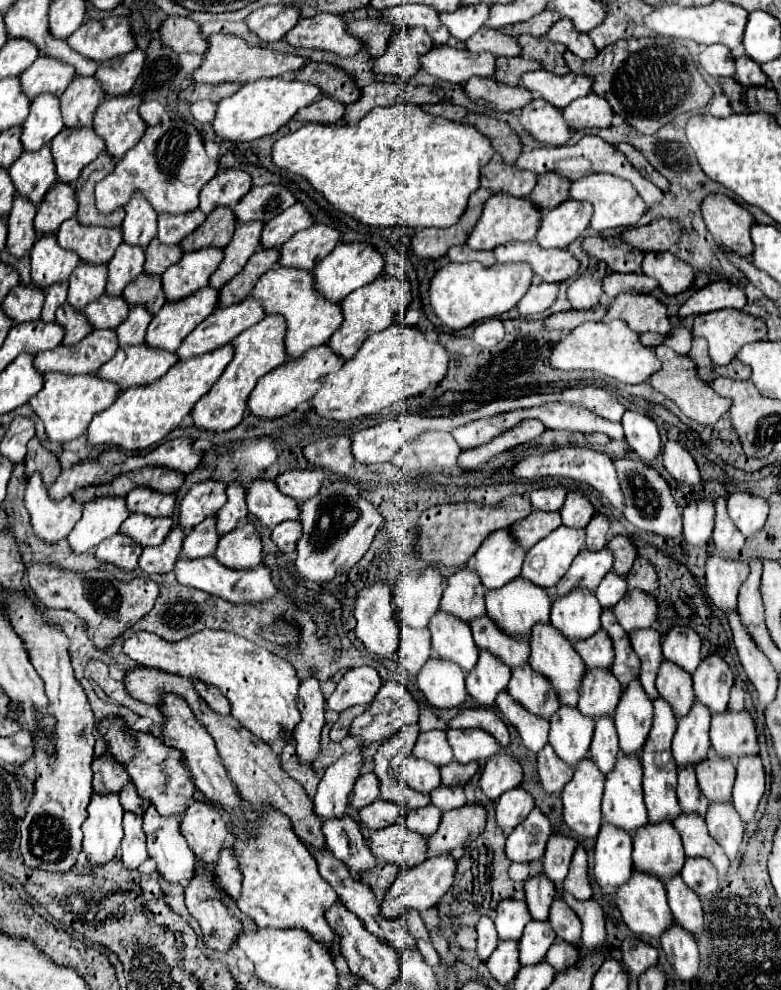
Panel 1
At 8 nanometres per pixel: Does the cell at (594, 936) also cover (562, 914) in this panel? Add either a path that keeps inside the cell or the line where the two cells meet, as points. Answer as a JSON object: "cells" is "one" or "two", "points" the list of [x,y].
{"cells":"two","points":[[561,898],[569,905],[569,908],[573,910],[573,912],[579,917],[579,920],[581,921],[582,934],[580,944]]}

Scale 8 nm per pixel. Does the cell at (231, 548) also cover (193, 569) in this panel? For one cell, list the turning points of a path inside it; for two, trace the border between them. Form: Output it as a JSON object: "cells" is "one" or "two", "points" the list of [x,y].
{"cells":"two","points":[[214,555],[223,566],[233,570],[254,570],[264,563]]}

